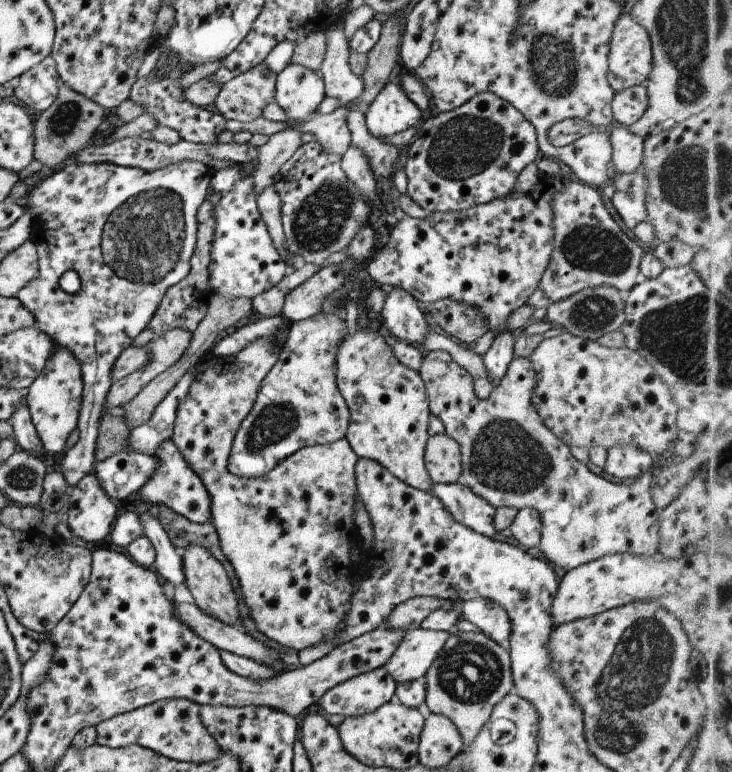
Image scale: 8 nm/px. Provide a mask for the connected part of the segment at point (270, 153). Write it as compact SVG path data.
M296 121L288 129L275 133L264 146L257 148L259 165L251 175L257 196L275 182L280 168L294 155L296 150L300 150L302 146L300 138L303 133L294 131L293 126L301 122Z

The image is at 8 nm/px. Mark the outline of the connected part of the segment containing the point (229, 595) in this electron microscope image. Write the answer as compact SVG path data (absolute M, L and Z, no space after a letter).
M193 543L182 552L182 567L185 583L198 608L221 622L239 626L238 600L222 564L217 562L208 550L199 546L198 543Z

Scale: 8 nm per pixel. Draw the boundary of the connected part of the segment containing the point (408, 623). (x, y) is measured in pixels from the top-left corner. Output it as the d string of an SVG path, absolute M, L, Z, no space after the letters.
M415 597L405 601L404 603L398 604L392 613L385 619L385 624L388 629L394 631L403 631L408 633L410 630L416 627L421 627L422 622L434 611L440 608L444 608L447 603L442 599L436 599L435 597Z

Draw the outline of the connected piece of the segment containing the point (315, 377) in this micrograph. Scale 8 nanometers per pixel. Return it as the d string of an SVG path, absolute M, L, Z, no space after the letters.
M320 312L311 318L292 323L287 332L285 346L281 348L274 367L263 378L252 410L237 431L227 461L227 470L240 478L259 481L281 461L302 447L328 445L345 439L350 425L349 408L340 394L336 377L336 354L347 336L344 320L337 315Z

